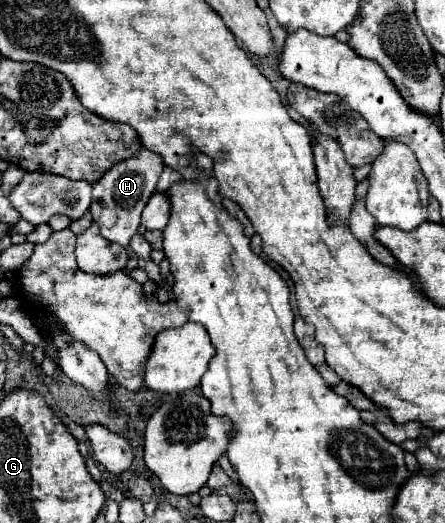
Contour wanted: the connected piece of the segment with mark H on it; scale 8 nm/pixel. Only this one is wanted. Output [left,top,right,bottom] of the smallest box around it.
[90,149,164,247]

